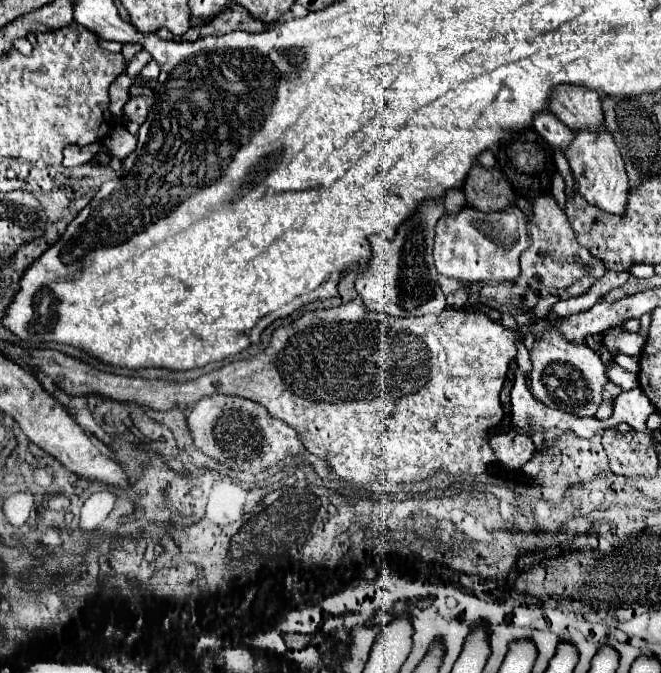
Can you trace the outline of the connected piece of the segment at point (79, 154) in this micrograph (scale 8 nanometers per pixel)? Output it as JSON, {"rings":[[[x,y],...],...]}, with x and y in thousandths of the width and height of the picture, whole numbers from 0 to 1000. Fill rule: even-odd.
{"rings":[[[135,214],[135,217],[101,217],[95,223],[95,247],[98,250],[110,250],[110,247],[120,247],[120,244],[129,244],[135,241],[150,223],[150,214]]]}

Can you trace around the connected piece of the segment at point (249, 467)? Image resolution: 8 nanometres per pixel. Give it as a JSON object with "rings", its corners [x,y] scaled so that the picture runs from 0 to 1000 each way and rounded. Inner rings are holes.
{"rings":[[[356,588],[304,591],[298,597],[298,603],[283,615],[283,633],[286,633],[286,642],[292,648],[295,666],[304,669],[310,678],[334,686],[349,701],[365,698],[365,701],[392,704],[392,701],[404,698],[407,692],[428,686],[431,681],[449,681],[449,678],[467,675],[461,660],[455,660],[455,654],[449,651],[449,639],[443,639],[440,633],[434,633],[425,624],[416,624],[395,600],[371,594],[371,591],[356,591]]]}

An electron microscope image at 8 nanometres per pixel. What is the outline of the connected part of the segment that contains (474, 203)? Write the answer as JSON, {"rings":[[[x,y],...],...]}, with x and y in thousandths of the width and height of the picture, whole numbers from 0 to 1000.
{"rings":[[[716,247],[703,264],[707,303],[728,315],[755,315],[776,303],[779,285],[755,253]]]}

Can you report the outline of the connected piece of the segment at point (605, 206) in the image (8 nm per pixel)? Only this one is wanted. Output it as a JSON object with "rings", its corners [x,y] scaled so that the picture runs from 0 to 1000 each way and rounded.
{"rings":[[[915,190],[906,196],[891,196],[891,193],[870,196],[870,208],[861,214],[855,235],[864,244],[864,253],[873,270],[873,285],[888,300],[894,300],[894,306],[903,306],[906,312],[918,312],[918,318],[927,318],[927,321],[946,318],[952,267],[949,267],[946,244],[936,229],[936,220],[930,217],[927,202]]]}

